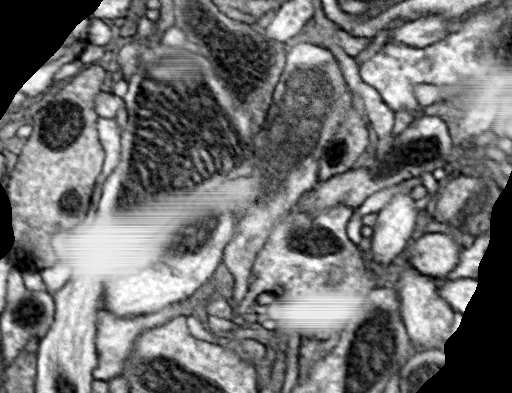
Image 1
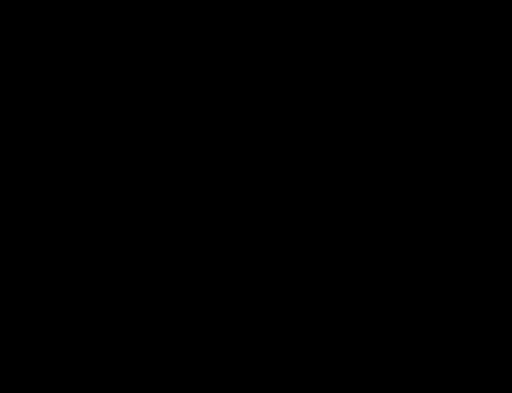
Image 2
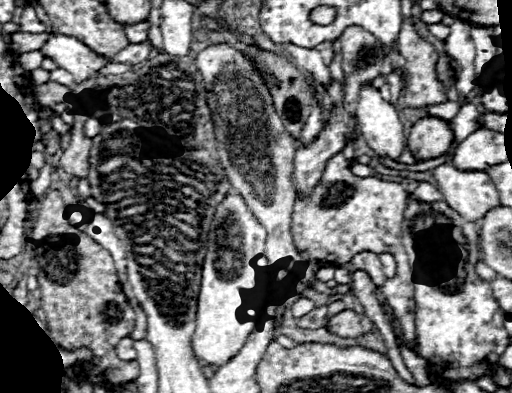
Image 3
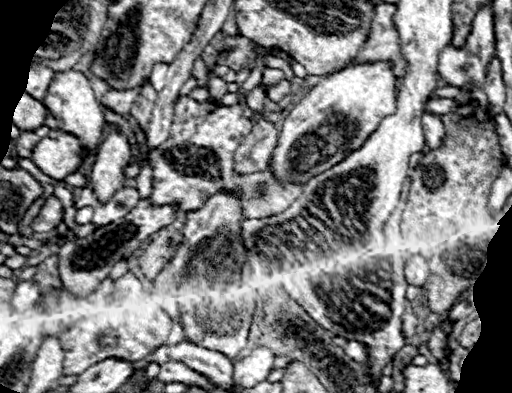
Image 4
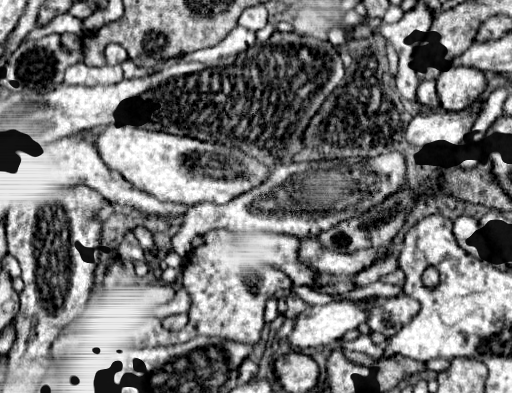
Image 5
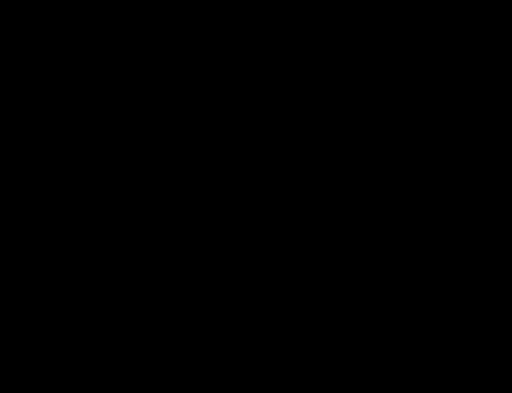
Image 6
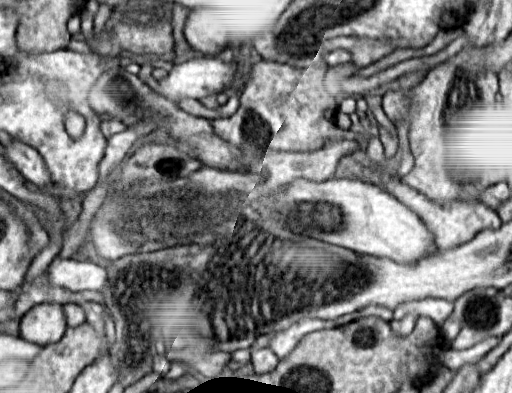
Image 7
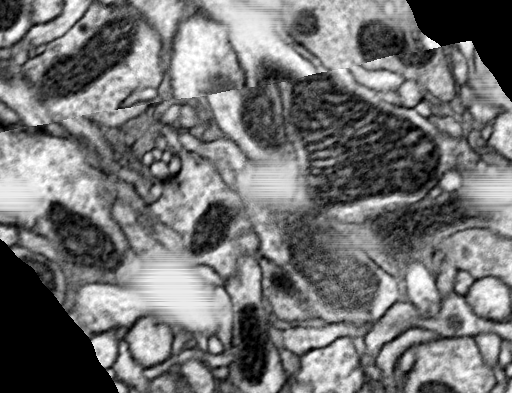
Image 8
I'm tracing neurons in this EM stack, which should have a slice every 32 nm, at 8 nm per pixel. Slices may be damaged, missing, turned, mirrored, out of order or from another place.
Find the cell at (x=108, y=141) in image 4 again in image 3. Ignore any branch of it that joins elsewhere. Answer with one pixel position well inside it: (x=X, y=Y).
(x=378, y=123)

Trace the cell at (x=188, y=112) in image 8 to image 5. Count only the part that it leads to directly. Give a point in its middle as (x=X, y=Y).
(x=146, y=241)

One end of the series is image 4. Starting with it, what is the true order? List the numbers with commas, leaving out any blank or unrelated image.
4, 8, 1, 7, 3, 5

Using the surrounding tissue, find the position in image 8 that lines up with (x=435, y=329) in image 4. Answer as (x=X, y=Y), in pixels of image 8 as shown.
(x=466, y=103)

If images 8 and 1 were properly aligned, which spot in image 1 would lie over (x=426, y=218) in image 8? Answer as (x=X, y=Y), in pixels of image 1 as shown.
(x=219, y=45)

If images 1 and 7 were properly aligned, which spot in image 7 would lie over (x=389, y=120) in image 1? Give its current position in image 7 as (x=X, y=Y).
(x=115, y=138)

